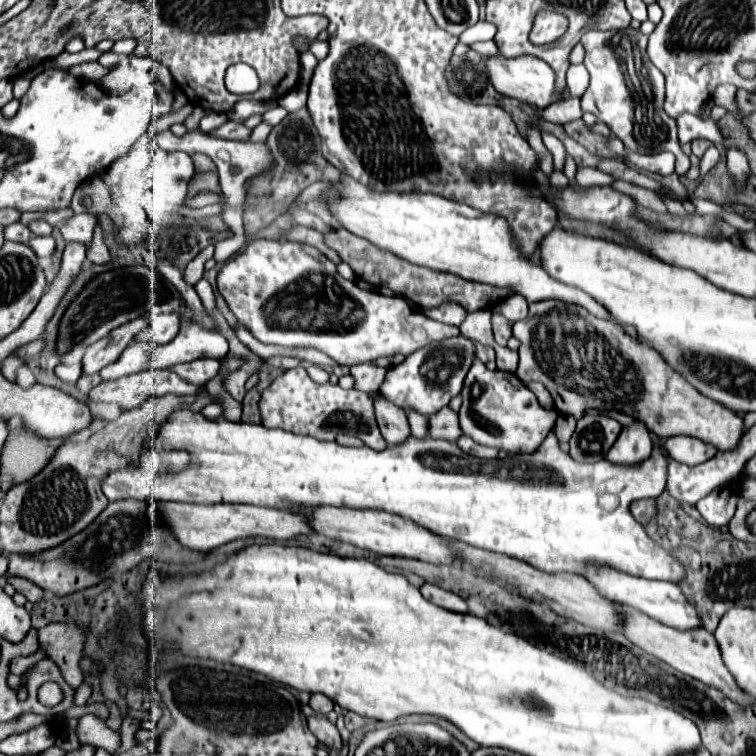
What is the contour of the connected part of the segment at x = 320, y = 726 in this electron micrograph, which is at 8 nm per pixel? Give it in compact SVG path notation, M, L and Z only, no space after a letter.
M324 714L308 716L308 728L310 728L310 732L312 732L320 742L324 742L328 748L340 750L340 746L342 746L340 734L338 734L336 726L334 726Z

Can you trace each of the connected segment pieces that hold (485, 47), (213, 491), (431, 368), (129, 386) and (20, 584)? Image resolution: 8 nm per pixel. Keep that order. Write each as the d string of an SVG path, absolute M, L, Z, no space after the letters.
M490 40L490 42L476 42L476 44L472 44L470 48L476 50L476 52L480 52L482 56L488 56L488 58L500 54L500 50L498 50L498 46L496 46L494 40Z
M176 410L174 414L170 414L170 420L162 426L160 432L162 438L162 448L164 450L188 450L194 460L198 462L196 466L192 466L186 472L180 474L159 474L154 472L155 454L157 449L151 442L145 445L142 455L138 461L137 468L126 468L126 470L118 470L112 472L110 476L104 478L102 482L102 490L106 494L106 498L110 502L122 499L135 499L145 501L149 498L168 502L188 502L188 504L252 504L252 506L266 506L266 508L318 508L318 506L348 506L348 508L372 508L372 510L384 510L390 514L398 514L398 516L406 516L410 520L414 520L416 524L426 526L428 530L432 530L434 534L452 538L452 540L460 540L464 544L470 544L474 548L482 548L482 550L492 550L492 552L502 552L508 554L512 558L518 558L538 570L544 572L570 572L570 574L578 574L582 576L582 570L586 570L588 564L596 564L596 566L614 566L614 570L622 570L624 574L634 574L634 576L642 576L642 578L654 578L654 580L666 580L666 582L674 582L680 584L684 580L686 574L686 566L682 562L678 562L674 556L666 554L666 550L662 550L660 546L656 546L656 542L652 538L648 538L644 526L640 522L636 522L628 510L630 502L640 500L643 497L657 498L664 492L666 486L666 458L654 448L652 456L638 464L638 466L614 466L606 460L594 462L594 464L578 464L570 458L570 454L562 452L558 448L558 440L556 436L550 432L548 438L542 442L542 446L532 452L532 454L518 454L512 458L502 460L480 460L474 458L470 454L464 454L456 442L442 442L442 440L434 440L434 438L426 438L426 440L416 440L414 436L410 436L402 446L388 446L384 450L372 450L368 446L364 448L346 448L340 446L338 442L326 442L326 440L316 440L312 436L298 436L286 430L270 430L264 428L260 424L244 424L244 422L228 422L224 418L216 418L216 420L208 420L202 414L194 414L190 410Z
M464 336L446 338L442 342L432 342L410 354L402 364L388 368L386 378L380 386L380 394L386 396L396 406L404 410L416 410L424 416L436 414L442 410L454 396L460 394L464 376L474 360L474 346L472 340Z
M146 370L112 382L100 382L90 390L90 400L114 402L122 410L132 410L142 406L150 398L176 394L176 396L194 396L200 392L200 386L182 380L172 370Z
M12 578L12 586L14 586L20 594L24 594L24 596L26 596L26 600L28 600L28 602L32 602L32 604L36 604L36 602L42 602L42 600L44 600L44 590L42 590L42 588L38 588L36 584L28 582L28 580Z

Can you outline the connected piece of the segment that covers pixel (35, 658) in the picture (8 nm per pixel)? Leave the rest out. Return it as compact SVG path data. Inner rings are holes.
M39 649L36 653L27 657L16 657L10 663L10 672L21 676L28 666L31 666L44 658L46 658L46 654L42 649Z

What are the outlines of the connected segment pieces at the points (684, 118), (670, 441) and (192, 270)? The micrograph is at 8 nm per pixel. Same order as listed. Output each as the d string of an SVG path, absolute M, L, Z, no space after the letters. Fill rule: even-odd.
M680 114L676 118L676 124L678 124L678 134L680 134L680 144L682 146L688 144L694 138L706 138L706 140L716 144L721 156L726 156L727 150L723 146L722 134L720 134L720 130L718 130L718 126L712 118L702 120L694 114Z
M690 436L666 438L664 444L666 444L668 454L676 462L682 462L682 464L702 464L716 454L716 448L712 448L710 444L704 444L696 438L690 438Z
M208 246L206 250L202 250L188 266L186 266L186 270L184 270L184 280L188 282L188 284L196 284L200 278L202 278L202 272L204 272L204 262L208 260L208 258L212 258L212 254L214 254L214 246Z

